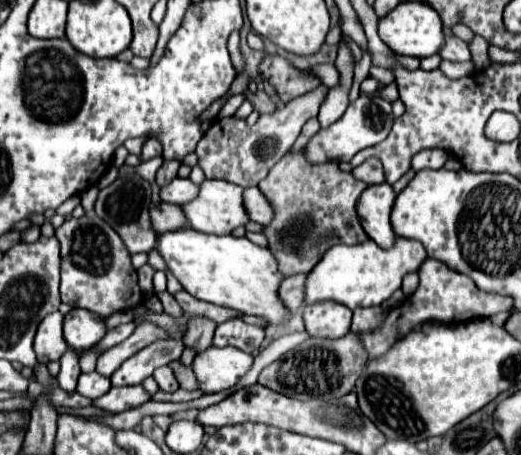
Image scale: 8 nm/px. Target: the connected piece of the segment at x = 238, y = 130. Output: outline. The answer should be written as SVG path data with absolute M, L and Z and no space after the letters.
M320 85L314 91L308 91L306 95L300 95L298 99L282 105L278 111L260 115L252 127L236 117L214 121L210 131L200 139L196 147L196 155L200 159L198 165L202 167L206 179L224 179L240 187L258 185L268 175L268 171L290 151L304 123L318 115L318 109L324 103L326 95L328 87Z

